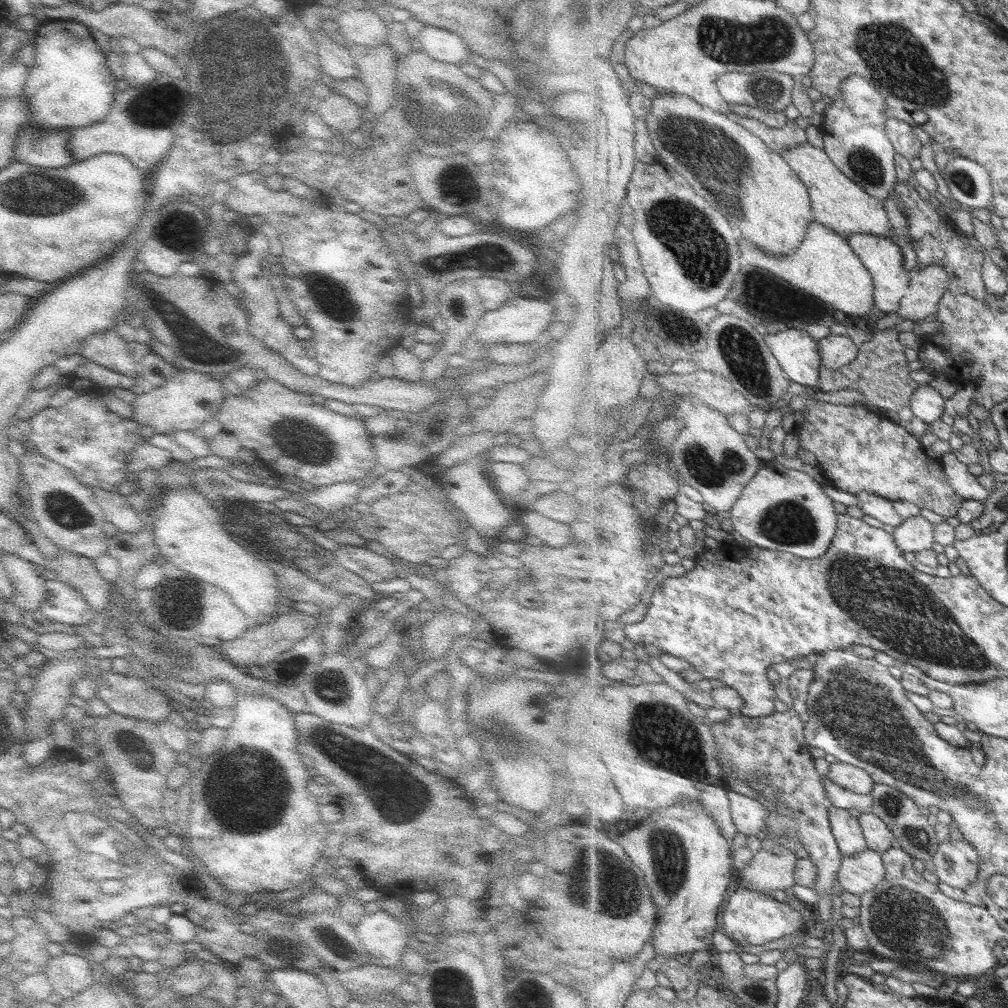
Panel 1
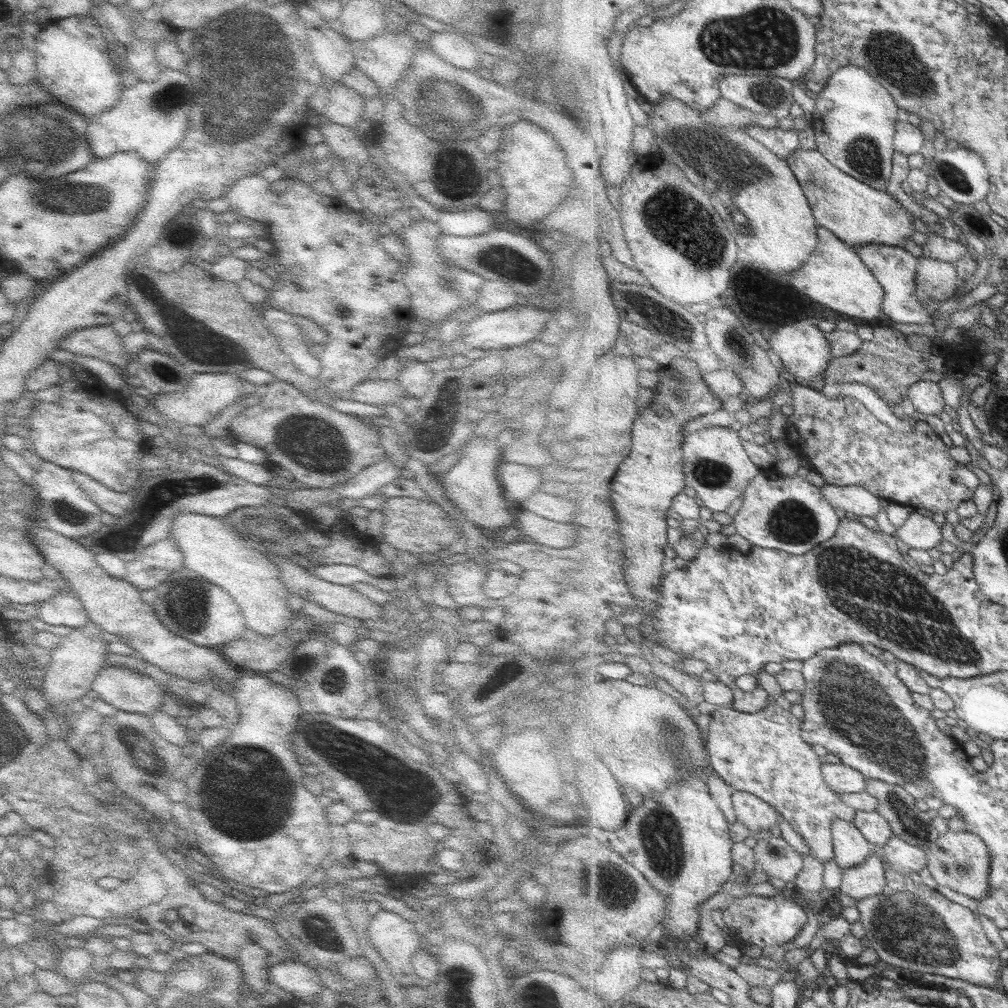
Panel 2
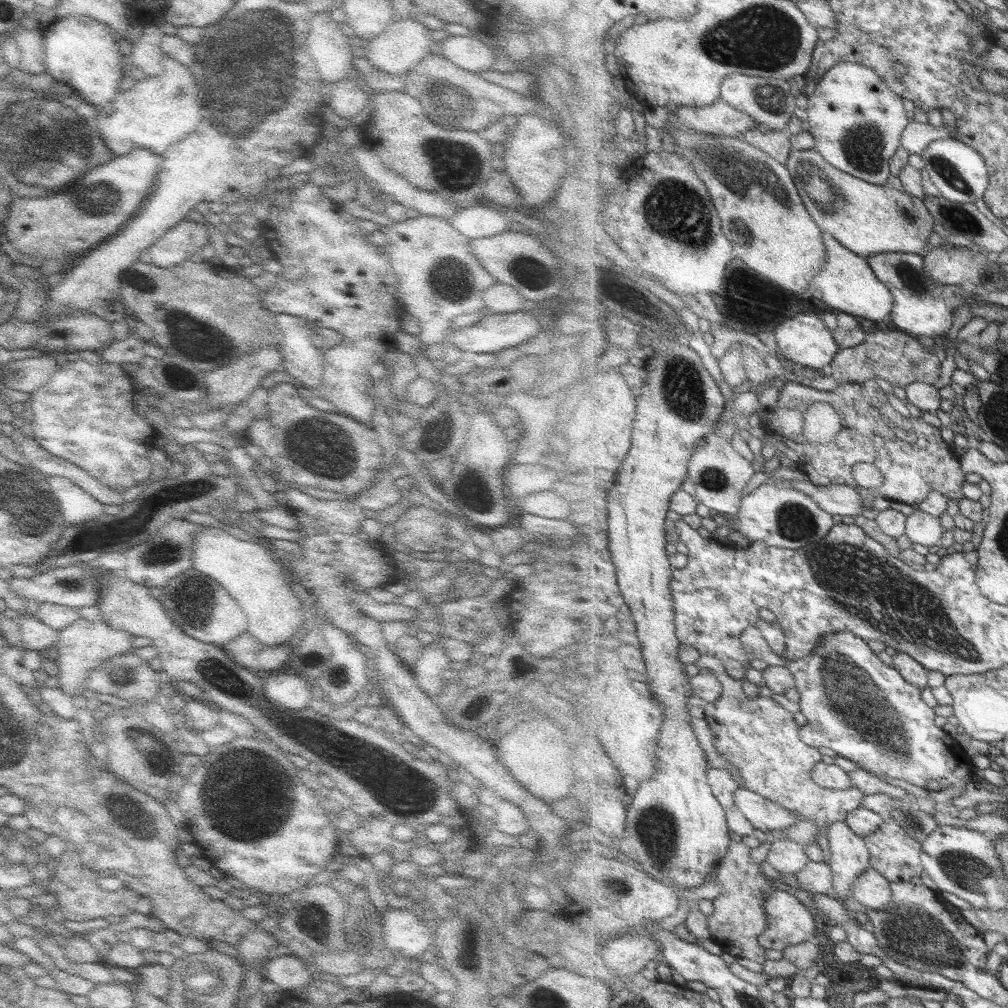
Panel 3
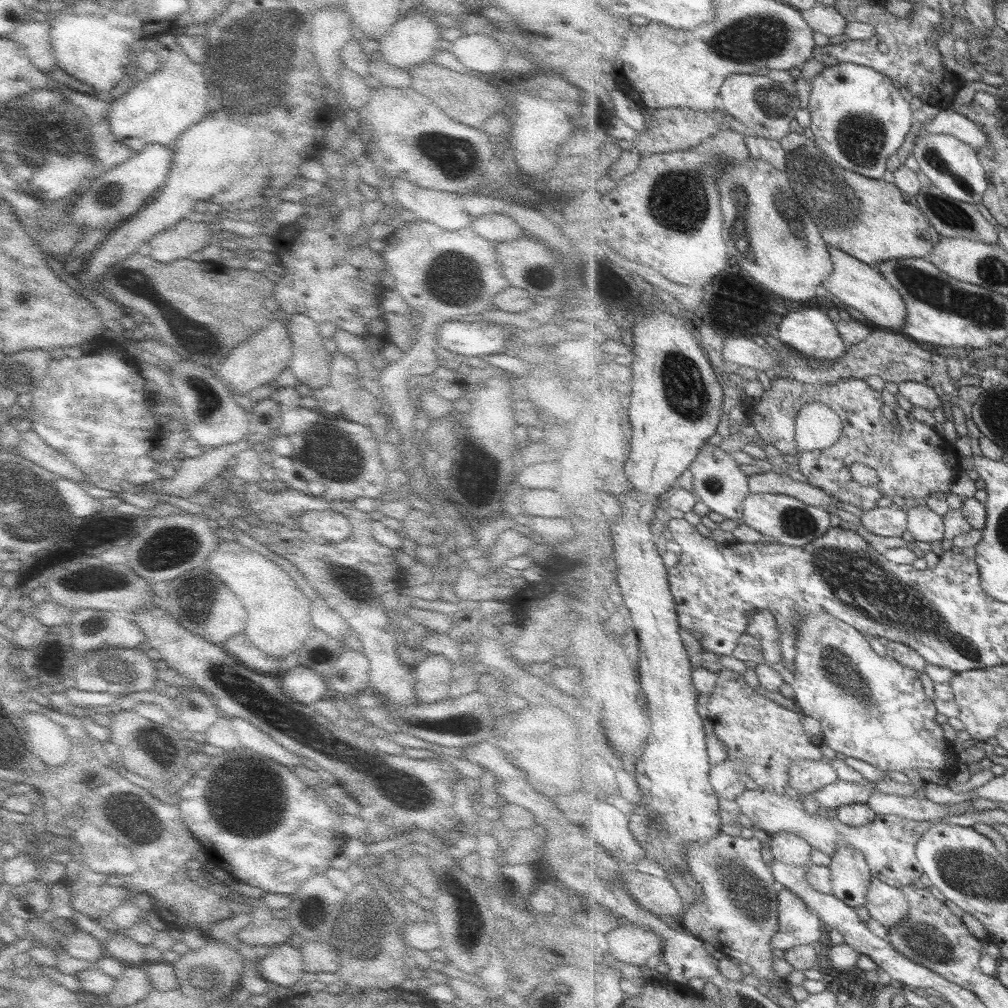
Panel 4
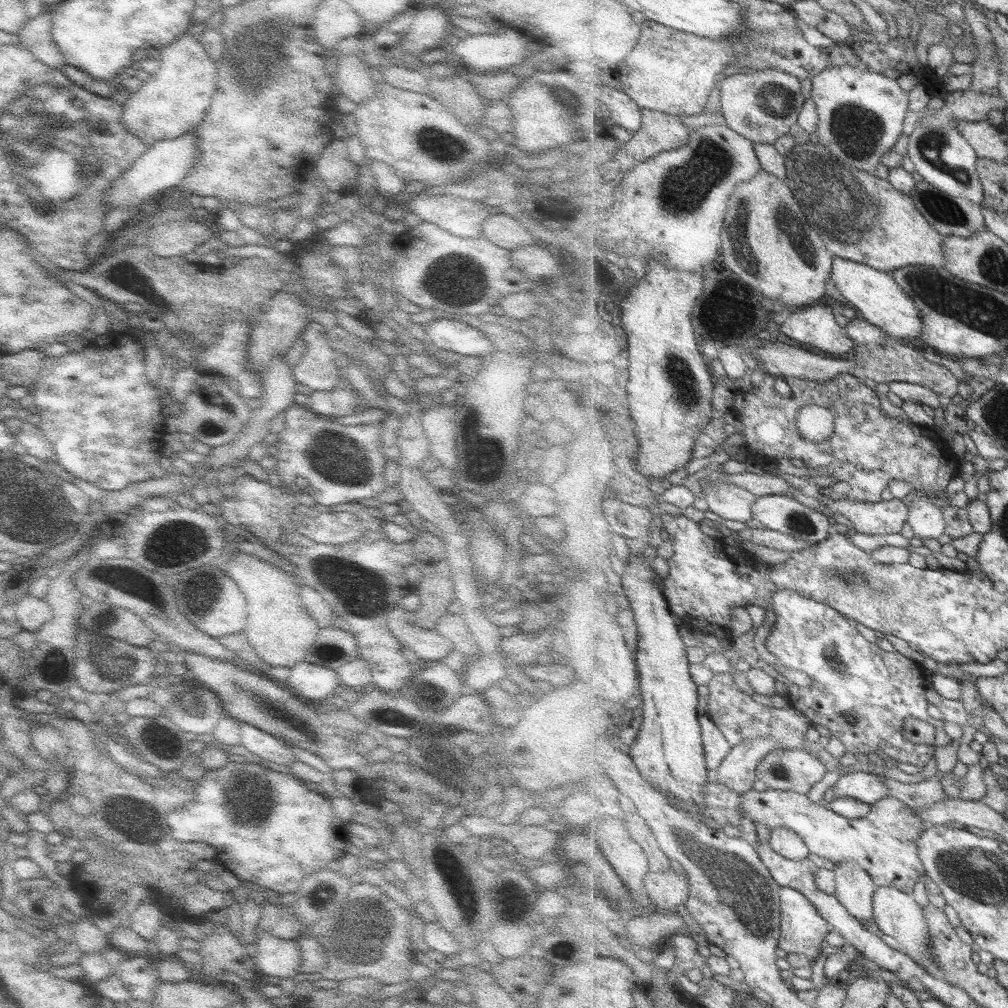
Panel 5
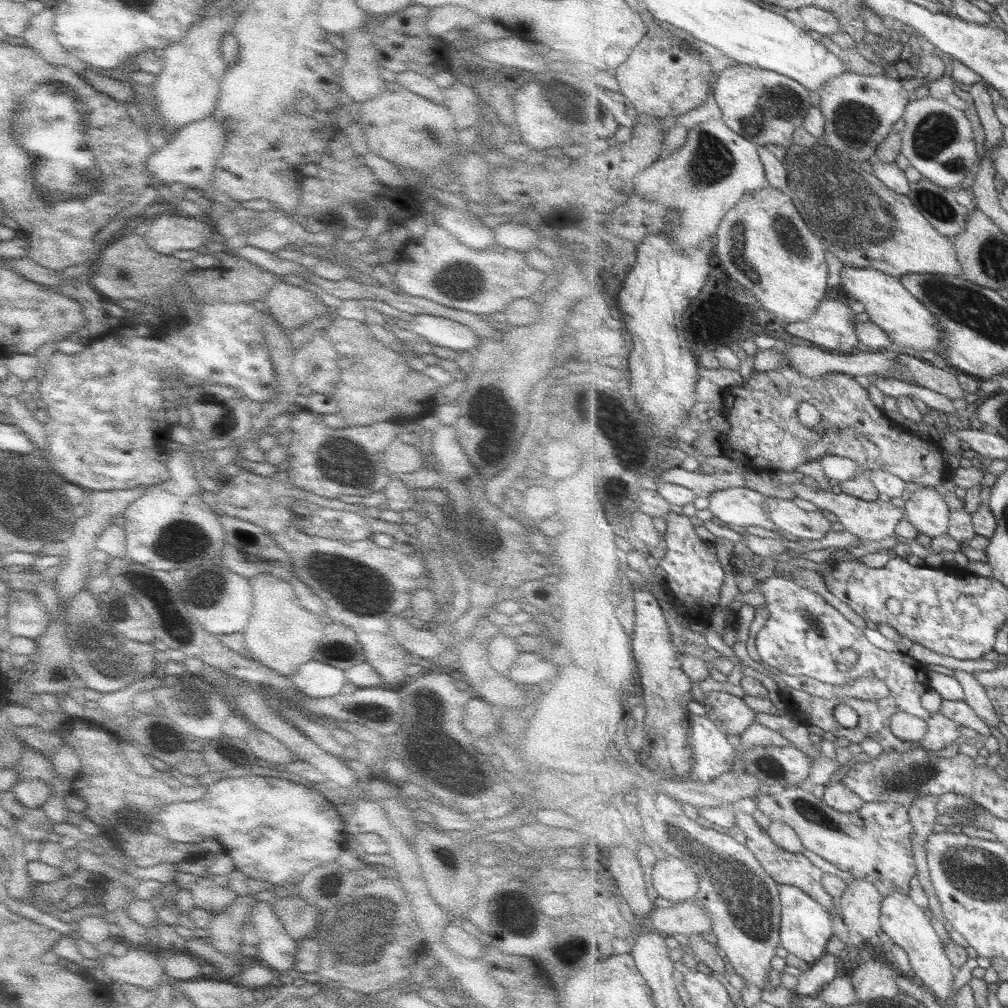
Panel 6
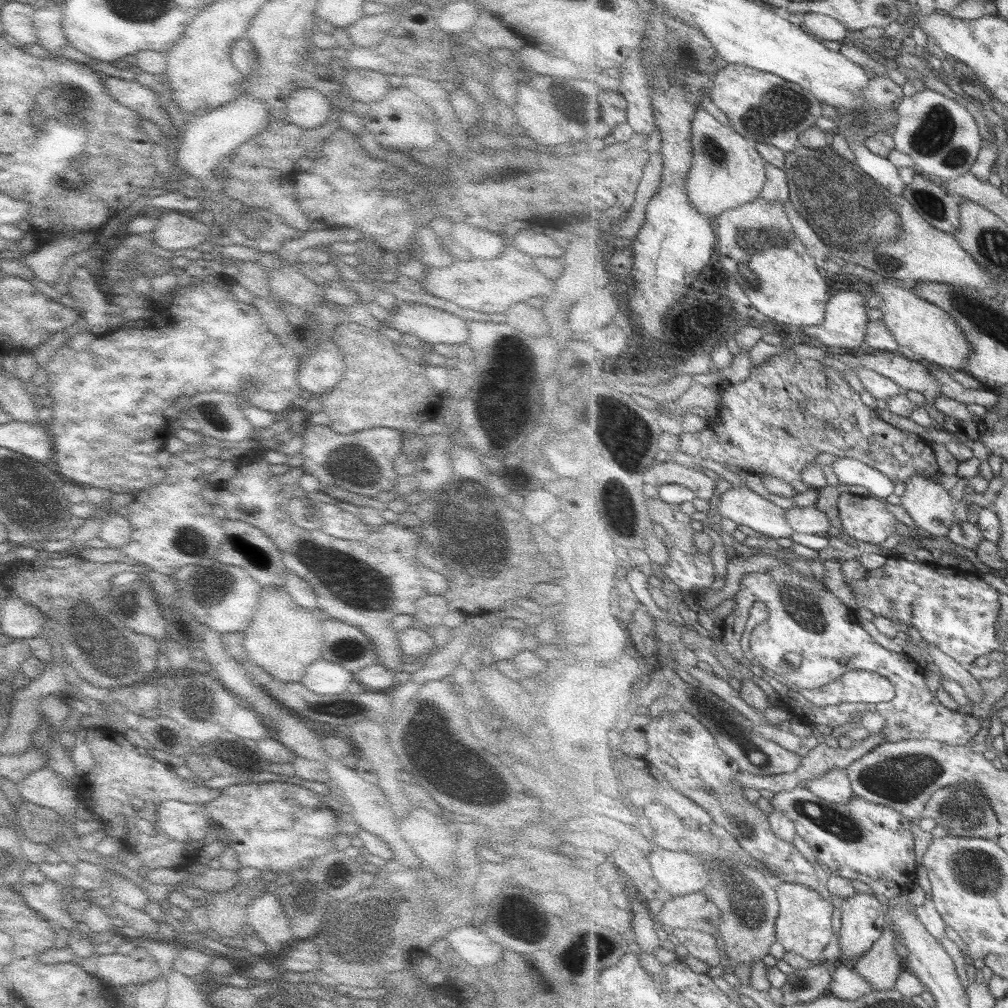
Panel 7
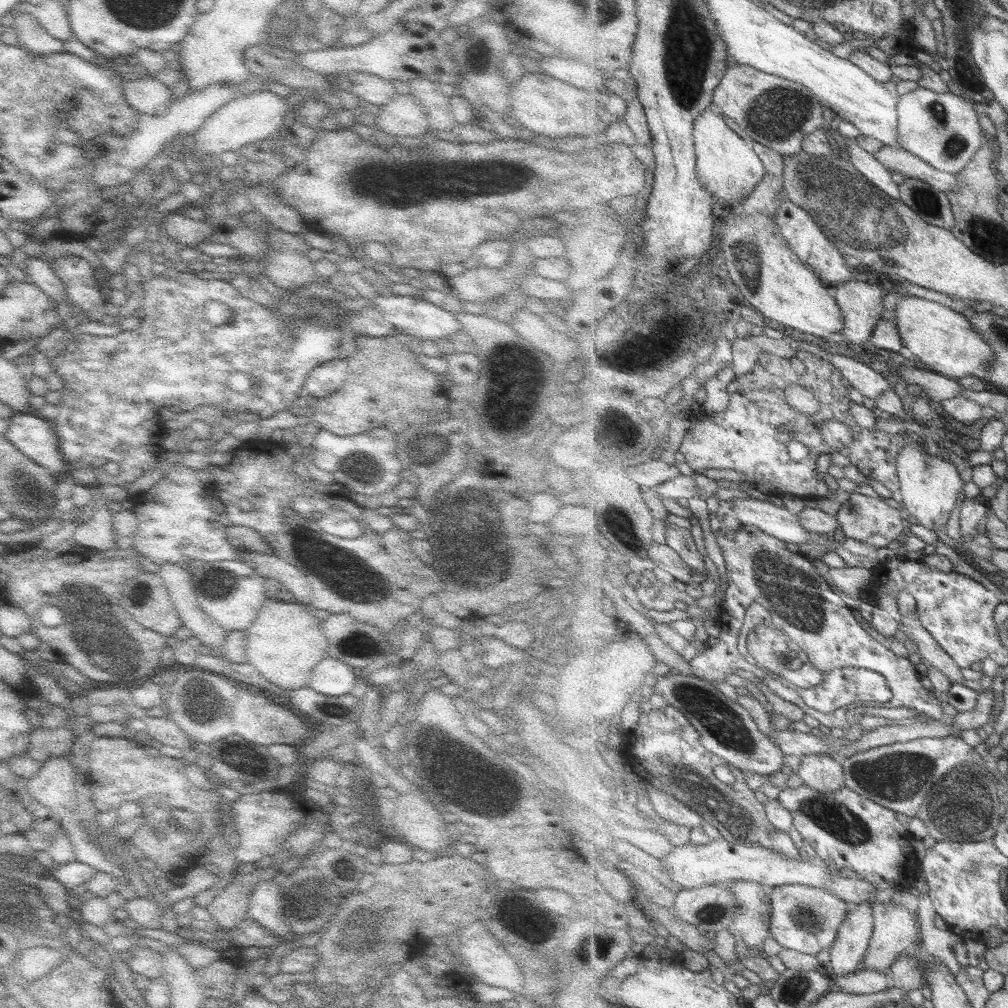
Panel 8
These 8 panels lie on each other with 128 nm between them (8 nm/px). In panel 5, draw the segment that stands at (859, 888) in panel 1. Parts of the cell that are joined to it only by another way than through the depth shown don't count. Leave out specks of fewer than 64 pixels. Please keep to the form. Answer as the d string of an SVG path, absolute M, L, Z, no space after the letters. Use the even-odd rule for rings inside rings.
M890 886L877 888L872 918L883 934L893 937L898 942L899 951L914 958L915 962L923 965L926 971L929 971L938 979L944 979L942 970L939 970L936 962L934 962L934 956L932 956L932 943L930 942L930 932L928 931L924 909L915 902L913 894L907 894Z

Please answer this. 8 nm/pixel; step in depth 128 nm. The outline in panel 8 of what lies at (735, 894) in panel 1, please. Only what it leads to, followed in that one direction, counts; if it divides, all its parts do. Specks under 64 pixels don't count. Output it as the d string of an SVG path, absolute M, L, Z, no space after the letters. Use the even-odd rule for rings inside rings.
M785 885L775 887L770 890L771 899L771 924L770 931L772 937L784 948L796 950L803 954L815 956L821 950L829 950L830 946L836 941L840 926L847 920L851 905L845 903L845 900L833 895L825 888L815 888L805 885Z

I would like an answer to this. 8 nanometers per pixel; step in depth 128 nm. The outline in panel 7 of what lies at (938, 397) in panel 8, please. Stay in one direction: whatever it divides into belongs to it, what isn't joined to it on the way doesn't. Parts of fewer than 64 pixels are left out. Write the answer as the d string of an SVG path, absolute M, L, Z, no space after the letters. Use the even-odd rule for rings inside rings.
M877 352L865 356L833 356L825 362L831 368L836 365L841 368L849 368L853 371L858 368L874 370L891 380L894 380L904 391L915 390L926 397L926 404L933 404L934 398L941 395L939 383L925 366L898 353Z

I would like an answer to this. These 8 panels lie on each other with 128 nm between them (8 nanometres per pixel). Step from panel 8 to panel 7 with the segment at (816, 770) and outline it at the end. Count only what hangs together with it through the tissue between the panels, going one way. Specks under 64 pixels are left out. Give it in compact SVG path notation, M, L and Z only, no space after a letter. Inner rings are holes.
M835 769L817 780L809 780L806 787L827 804L847 804L856 797L847 769Z

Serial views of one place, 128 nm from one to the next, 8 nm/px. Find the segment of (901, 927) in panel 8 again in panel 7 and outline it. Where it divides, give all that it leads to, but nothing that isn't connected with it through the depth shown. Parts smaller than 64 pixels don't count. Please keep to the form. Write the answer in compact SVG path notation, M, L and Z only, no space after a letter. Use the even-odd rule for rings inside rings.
M883 904L884 913L888 919L883 936L863 957L852 964L853 969L870 982L873 991L885 992L895 989L897 979L906 966L905 959L899 956L899 953L897 954L895 943L893 943L894 940L899 942L900 940L888 916L890 908L888 904Z

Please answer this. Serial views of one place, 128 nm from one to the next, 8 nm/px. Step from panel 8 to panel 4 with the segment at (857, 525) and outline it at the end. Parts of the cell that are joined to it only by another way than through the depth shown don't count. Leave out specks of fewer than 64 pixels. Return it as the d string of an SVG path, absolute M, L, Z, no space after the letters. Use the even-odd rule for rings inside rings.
M891 504L889 507L877 507L861 511L862 526L879 536L903 536L908 530L908 508Z

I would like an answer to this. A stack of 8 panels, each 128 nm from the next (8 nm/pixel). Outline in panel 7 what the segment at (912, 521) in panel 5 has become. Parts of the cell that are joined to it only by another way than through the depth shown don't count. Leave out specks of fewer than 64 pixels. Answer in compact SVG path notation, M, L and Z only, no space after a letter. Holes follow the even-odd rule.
M914 476L905 482L905 491L901 497L900 505L911 516L914 524L920 529L925 530L935 537L947 537L953 523L956 521L953 512L955 512L955 501L949 491L936 481L937 476Z

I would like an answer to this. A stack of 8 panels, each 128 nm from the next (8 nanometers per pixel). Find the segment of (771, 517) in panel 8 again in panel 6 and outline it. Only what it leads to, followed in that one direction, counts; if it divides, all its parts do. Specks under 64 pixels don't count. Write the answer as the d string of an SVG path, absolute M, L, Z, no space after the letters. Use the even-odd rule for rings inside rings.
M747 487L726 488L710 497L710 512L720 521L737 526L760 526L780 532L764 509L766 496Z

